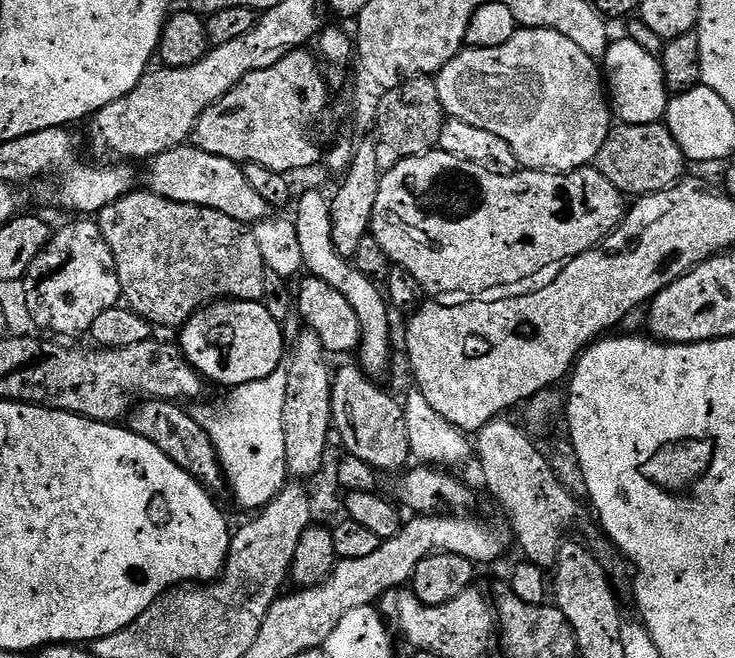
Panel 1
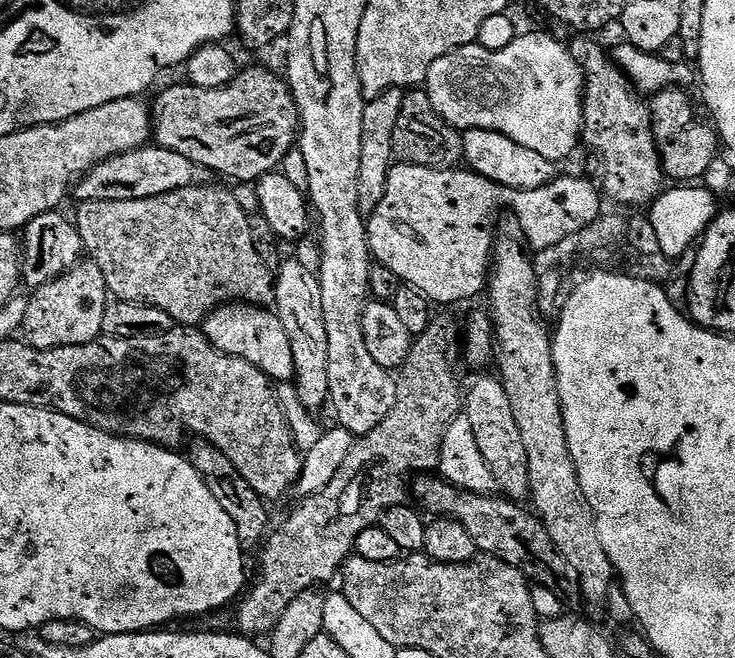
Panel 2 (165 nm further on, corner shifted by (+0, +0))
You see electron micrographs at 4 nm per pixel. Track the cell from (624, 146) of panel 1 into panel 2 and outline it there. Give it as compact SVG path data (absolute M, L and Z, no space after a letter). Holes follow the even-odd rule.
M671 87L663 92L657 92L651 97L648 104L648 113L652 115L652 133L656 139L656 149L659 152L659 162L664 165L664 174L672 182L700 182L708 172L708 167L712 164L712 159L716 156L718 149L718 136L711 123L702 121L696 117L696 112L692 109L692 100L685 89Z

